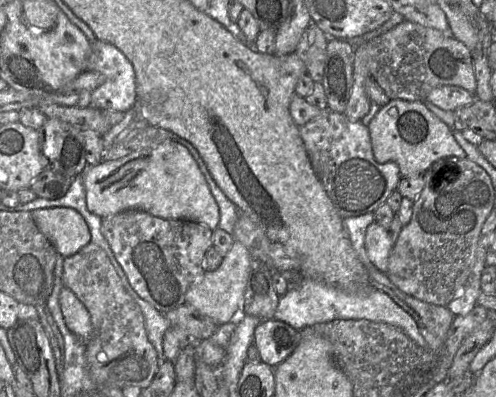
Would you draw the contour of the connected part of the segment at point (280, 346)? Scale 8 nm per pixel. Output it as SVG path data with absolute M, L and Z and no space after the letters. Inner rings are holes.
M276 319L262 321L255 329L254 343L263 363L276 367L296 349L300 331Z

